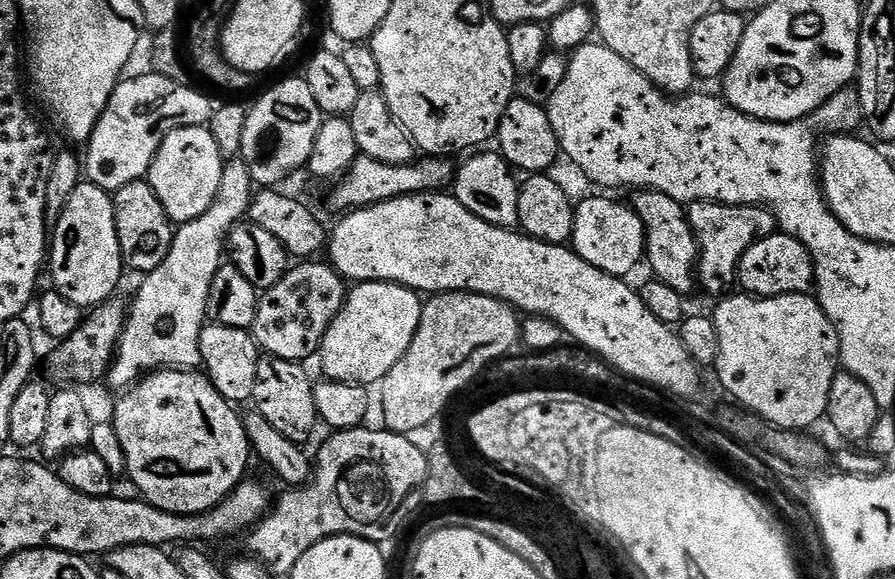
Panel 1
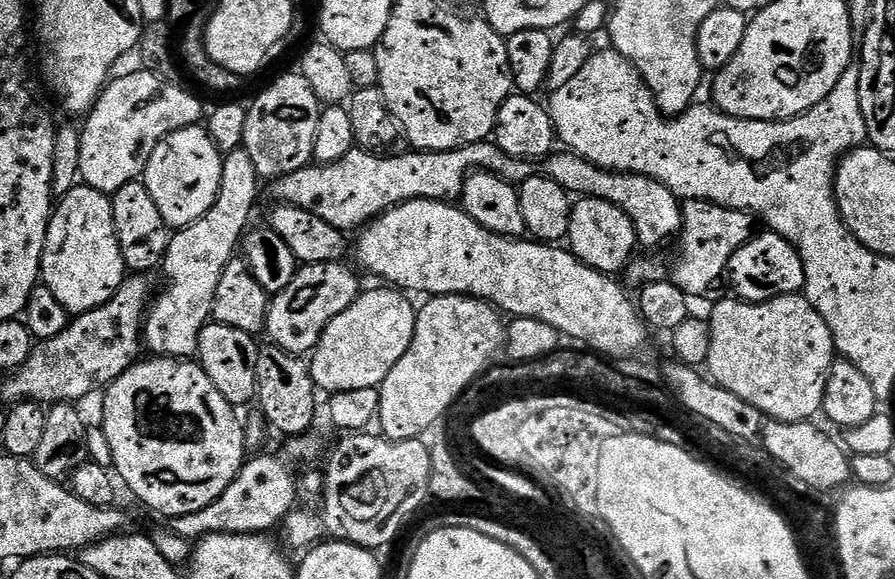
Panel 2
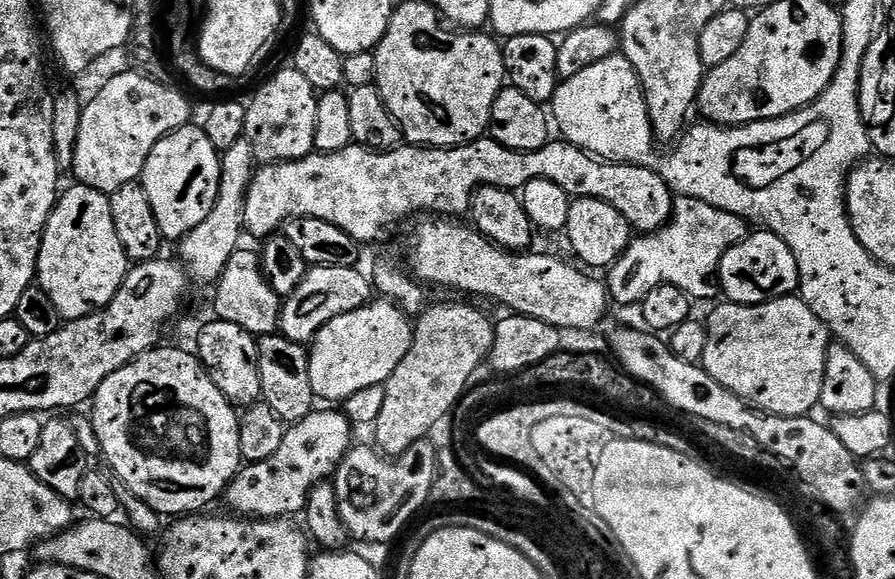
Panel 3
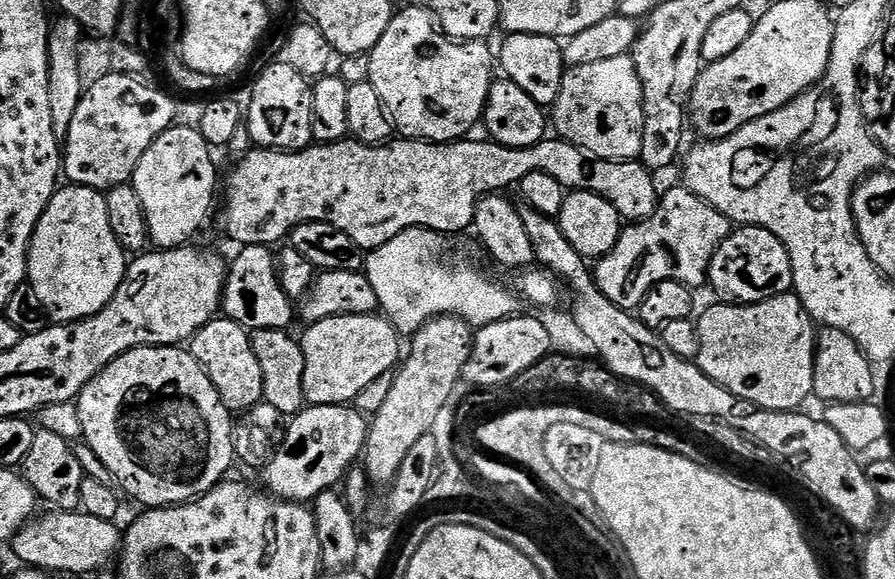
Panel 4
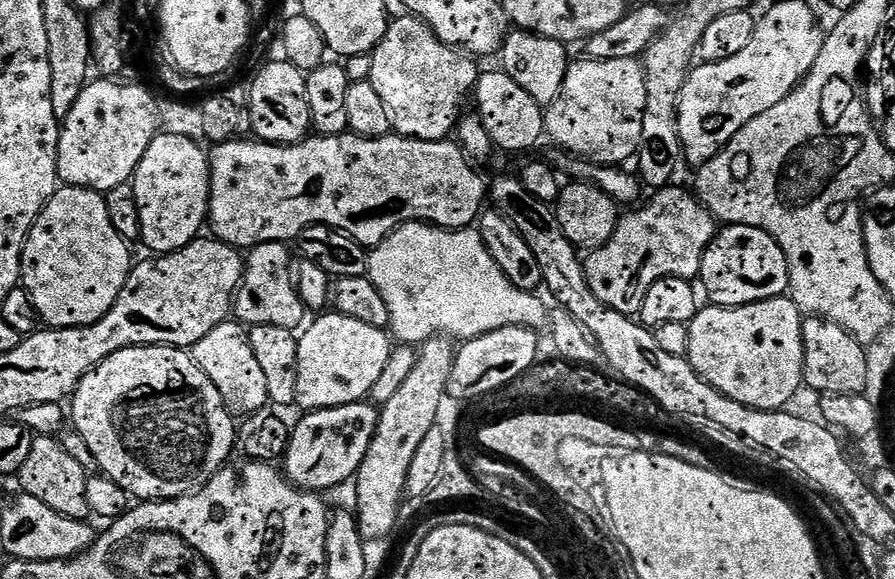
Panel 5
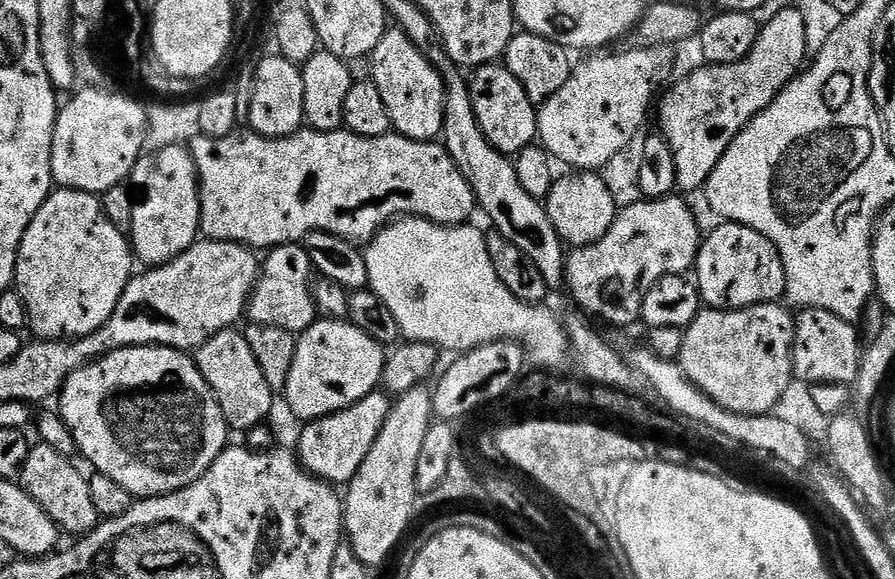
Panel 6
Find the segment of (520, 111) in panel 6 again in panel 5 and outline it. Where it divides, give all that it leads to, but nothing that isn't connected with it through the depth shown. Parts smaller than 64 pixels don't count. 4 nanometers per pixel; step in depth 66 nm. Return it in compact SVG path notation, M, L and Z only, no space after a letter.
M502 70L485 71L474 89L474 100L480 103L478 115L484 121L486 130L492 135L492 143L497 149L505 148L508 152L524 152L532 148L545 135L545 113L542 105L534 102L514 78L510 78Z

